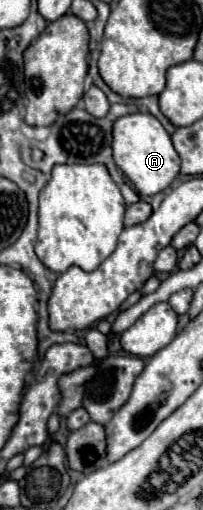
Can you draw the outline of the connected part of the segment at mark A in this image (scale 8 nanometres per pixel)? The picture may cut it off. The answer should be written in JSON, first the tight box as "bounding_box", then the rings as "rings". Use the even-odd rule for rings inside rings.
{"bounding_box":[112,113,180,195],"rings":[[[132,113],[114,121],[112,127],[112,153],[118,169],[132,181],[140,195],[154,195],[166,189],[180,171],[178,153],[172,147],[170,135],[160,121],[150,113]]]}

